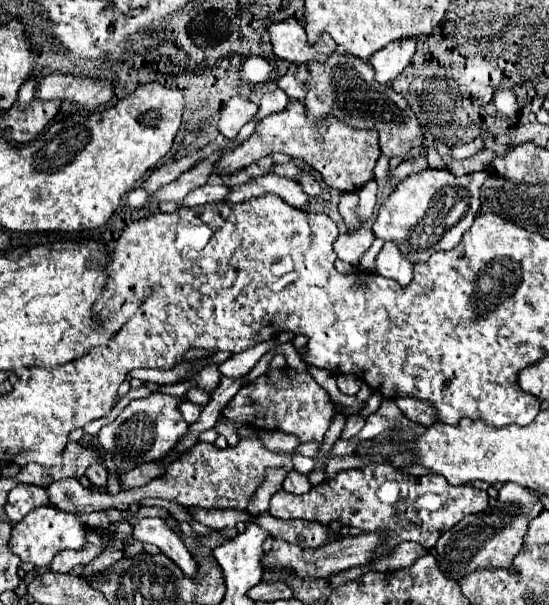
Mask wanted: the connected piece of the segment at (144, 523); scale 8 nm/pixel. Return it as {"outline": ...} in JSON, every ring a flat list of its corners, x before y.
{"outline":[[142,518,134,526,134,538,146,544,158,546,182,572,192,578,198,574,198,564,194,556,188,552,184,542,178,538,174,530,168,528,168,524,162,518]]}

